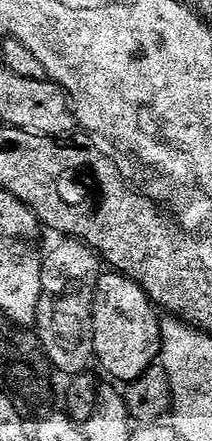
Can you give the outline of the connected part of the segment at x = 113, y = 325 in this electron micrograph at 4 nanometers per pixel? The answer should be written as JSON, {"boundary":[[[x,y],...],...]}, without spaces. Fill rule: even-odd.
{"boundary":[[[116,271],[102,272],[93,292],[91,336],[96,364],[101,364],[121,383],[131,382],[149,365],[154,364],[158,356],[161,347],[158,310],[141,290],[139,283]]]}

